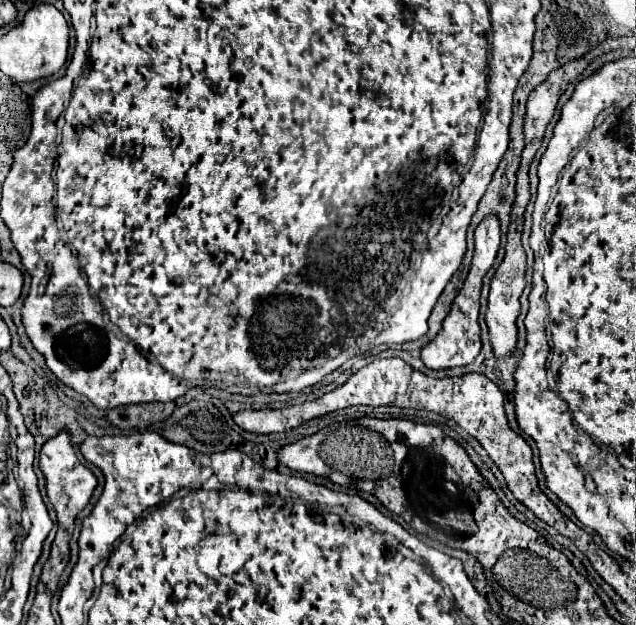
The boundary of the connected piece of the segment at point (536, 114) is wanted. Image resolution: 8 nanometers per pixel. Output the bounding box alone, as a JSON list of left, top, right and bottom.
[524,58,586,142]

